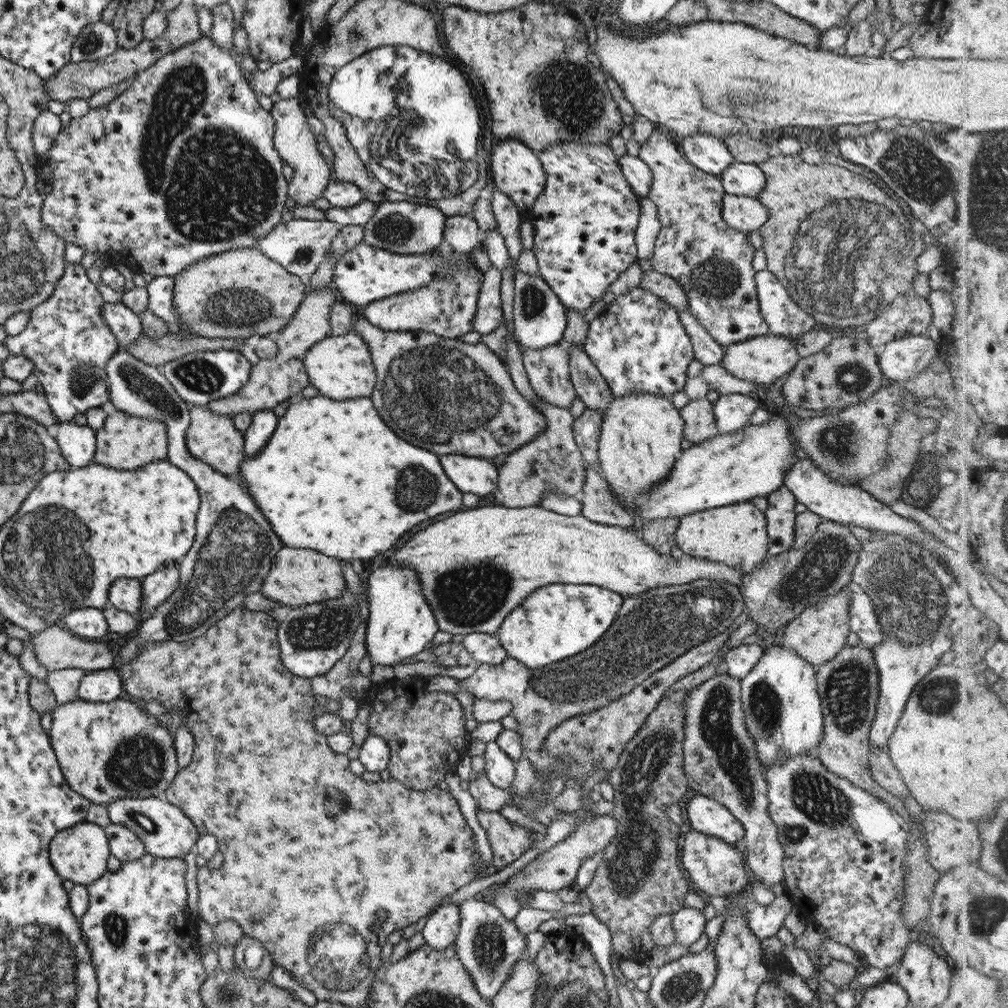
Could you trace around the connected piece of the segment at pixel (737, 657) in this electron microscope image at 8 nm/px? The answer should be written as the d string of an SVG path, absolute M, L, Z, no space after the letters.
M749 644L739 645L736 648L732 648L725 652L724 661L721 669L723 669L728 676L735 678L735 680L741 680L749 674L753 669L753 666L757 664L761 656L764 645L761 644Z

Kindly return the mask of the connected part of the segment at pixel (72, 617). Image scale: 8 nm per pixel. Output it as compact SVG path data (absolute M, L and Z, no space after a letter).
M95 608L71 609L59 622L63 622L72 635L83 640L97 640L108 632L102 611Z

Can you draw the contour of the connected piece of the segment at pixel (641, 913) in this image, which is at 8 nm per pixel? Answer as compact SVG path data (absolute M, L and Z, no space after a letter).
M691 689L663 695L635 736L625 744L621 755L607 774L606 780L613 789L613 808L608 814L616 820L616 831L598 855L600 861L594 871L593 880L581 894L589 899L593 916L609 930L610 948L618 960L645 962L655 946L649 932L653 919L677 912L683 907L683 898L689 892L689 882L677 858L676 838L679 836L679 824L666 817L665 810L670 804L676 804L690 794L682 771L682 704Z

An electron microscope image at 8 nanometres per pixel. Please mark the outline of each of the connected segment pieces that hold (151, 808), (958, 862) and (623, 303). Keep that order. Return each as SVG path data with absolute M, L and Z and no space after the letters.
M143 797L140 799L118 798L106 805L106 811L111 823L128 828L144 846L144 852L159 858L183 857L187 852L194 851L198 839L195 825L177 808L165 799L158 797Z
M927 811L922 828L925 831L926 860L939 874L961 866L973 867L979 864L984 844L973 820L955 820L943 812Z
M640 286L615 296L610 305L588 323L581 349L596 366L613 397L635 393L670 397L682 390L687 378L685 369L694 358L676 309Z

